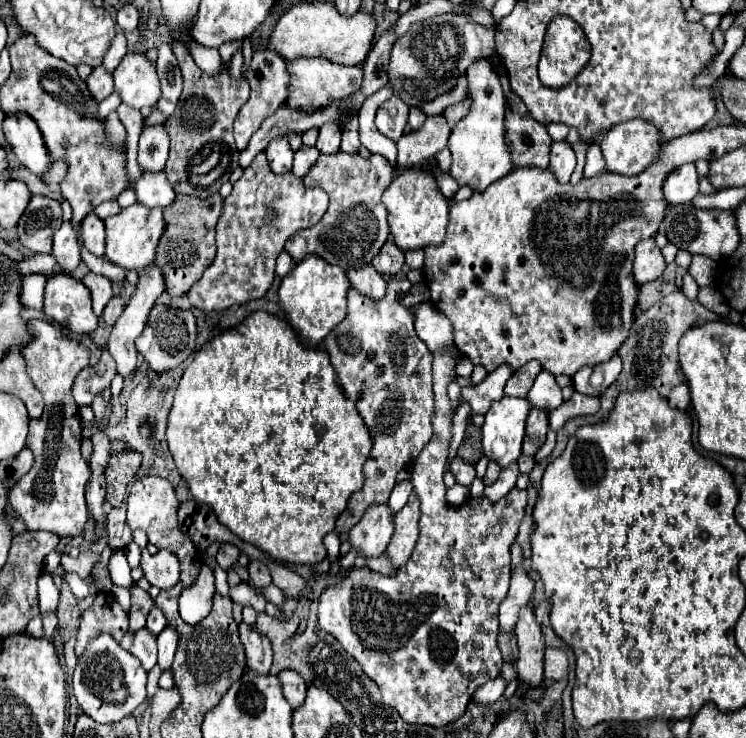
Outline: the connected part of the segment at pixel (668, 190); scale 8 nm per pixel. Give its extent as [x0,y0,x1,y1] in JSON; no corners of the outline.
[664,164,698,204]

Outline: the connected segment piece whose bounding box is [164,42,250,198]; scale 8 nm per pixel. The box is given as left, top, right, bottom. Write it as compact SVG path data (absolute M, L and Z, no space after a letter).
M174 42L172 48L184 74L184 114L178 110L164 122L170 136L170 158L164 174L178 194L208 198L218 192L224 182L228 182L232 170L238 166L240 152L234 146L232 122L242 104L248 100L250 86L244 78L232 80L226 64L220 76L206 76L182 44Z

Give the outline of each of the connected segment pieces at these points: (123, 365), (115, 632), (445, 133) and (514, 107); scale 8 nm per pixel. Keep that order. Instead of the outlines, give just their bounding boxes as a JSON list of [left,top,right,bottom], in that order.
[[106,266,164,378],[76,592,128,656],[396,116,450,170],[504,92,552,168]]

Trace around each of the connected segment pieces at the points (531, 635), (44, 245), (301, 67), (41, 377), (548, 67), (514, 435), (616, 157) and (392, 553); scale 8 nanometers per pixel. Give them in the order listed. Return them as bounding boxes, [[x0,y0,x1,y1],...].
[[516,608,544,688],[18,196,62,254],[288,58,362,110],[8,320,90,538],[538,16,590,88],[482,396,530,468],[600,120,666,176],[384,494,420,570]]

